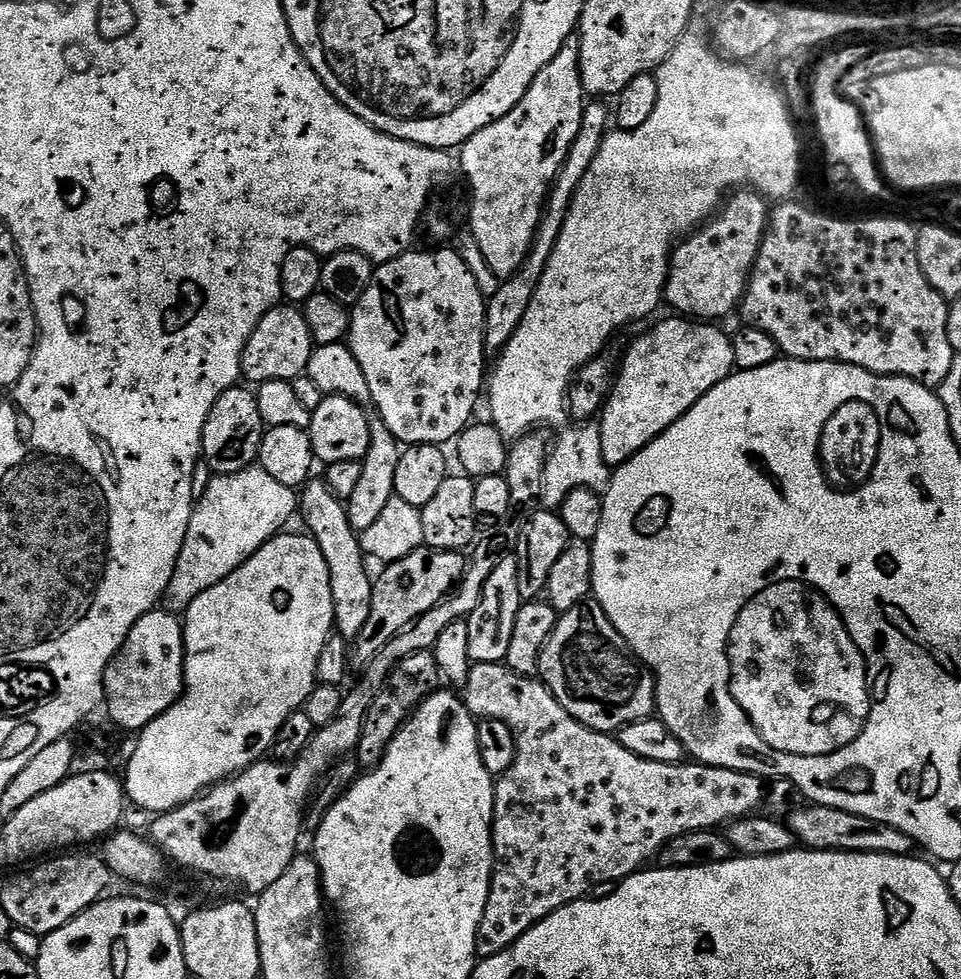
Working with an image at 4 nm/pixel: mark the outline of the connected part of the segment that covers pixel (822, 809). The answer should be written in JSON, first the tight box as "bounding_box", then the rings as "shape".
{"bounding_box":[786,804,913,856],"shape":[[[825,804],[807,807],[797,807],[786,820],[789,830],[805,849],[814,852],[869,852],[895,856],[906,856],[913,851],[912,839],[902,834],[902,830],[894,830],[894,826],[874,822],[870,818],[862,818],[858,814],[850,814],[846,810],[838,810]]]}

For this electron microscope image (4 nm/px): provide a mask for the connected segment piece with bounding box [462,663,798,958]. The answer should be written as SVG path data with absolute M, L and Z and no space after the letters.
M507 663L503 664L473 664L466 686L462 690L462 699L464 705L472 715L486 720L497 720L502 722L514 734L516 743L516 757L514 762L505 772L495 781L494 787L496 797L494 798L494 810L492 811L492 858L494 867L492 869L492 885L490 894L486 902L486 910L482 914L480 929L476 935L476 954L483 958L493 956L499 952L504 952L526 930L533 928L538 922L542 922L550 914L554 914L562 906L572 904L575 900L585 899L595 888L600 888L603 884L607 886L615 885L624 880L627 876L633 876L635 872L641 871L649 862L655 861L660 855L660 851L670 843L678 834L690 834L703 828L709 830L719 829L727 825L729 820L741 820L744 816L754 816L761 811L760 808L765 804L767 811L772 814L787 813L789 809L797 803L798 789L791 780L773 779L772 784L767 788L765 781L753 772L735 772L729 768L715 768L709 764L699 762L685 762L682 764L667 764L666 762L650 762L646 758L638 758L638 754L630 754L626 746L622 746L615 735L607 732L595 732L588 728L582 722L578 722L554 698L552 691L544 684L543 680L531 676L520 676L514 670L510 670Z

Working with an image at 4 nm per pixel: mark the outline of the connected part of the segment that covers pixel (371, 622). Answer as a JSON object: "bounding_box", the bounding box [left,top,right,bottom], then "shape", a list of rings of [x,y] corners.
{"bounding_box":[350,546,466,670],"shape":[[[427,546],[414,549],[400,561],[389,563],[384,573],[375,577],[370,598],[370,614],[350,644],[350,664],[356,670],[366,665],[404,628],[416,623],[416,619],[453,591],[454,585],[464,577],[466,560],[459,552],[439,552]]]}

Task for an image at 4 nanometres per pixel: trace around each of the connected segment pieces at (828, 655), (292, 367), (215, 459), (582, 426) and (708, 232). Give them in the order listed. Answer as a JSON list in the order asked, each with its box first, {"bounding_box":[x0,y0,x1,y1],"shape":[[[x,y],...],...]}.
[{"bounding_box":[728,580,851,760],"shape":[[[787,580],[784,584],[775,584],[762,590],[762,594],[758,594],[753,603],[747,604],[740,611],[732,627],[732,638],[728,641],[728,661],[732,671],[732,683],[738,706],[742,706],[748,721],[755,726],[758,734],[762,734],[770,750],[778,750],[778,754],[791,754],[793,758],[808,760],[828,760],[828,756],[840,756],[840,752],[848,752],[848,680],[844,680],[844,648],[848,648],[851,641],[836,609],[815,588],[809,588],[799,580]]]},{"bounding_box":[240,307,314,386],"shape":[[[284,307],[270,309],[262,318],[262,322],[258,322],[254,334],[250,334],[250,342],[240,363],[243,379],[249,385],[259,386],[275,380],[291,382],[308,371],[308,363],[314,351],[310,326],[306,326],[303,311],[299,307]]]},{"bounding_box":[200,386,266,476],"shape":[[[237,386],[226,390],[214,402],[202,430],[200,450],[202,460],[209,470],[218,476],[238,474],[238,470],[253,467],[260,459],[260,443],[264,437],[266,425],[262,413],[258,410],[258,398],[255,391],[248,386]]]},{"bounding_box":[542,422,614,510],"shape":[[[580,422],[576,428],[568,428],[556,444],[551,445],[548,454],[548,465],[544,475],[544,494],[542,504],[545,509],[558,510],[564,504],[564,499],[574,490],[589,488],[592,492],[607,493],[614,475],[613,469],[602,458],[602,434],[600,425],[596,422]]]},{"bounding_box":[664,190,769,322],"shape":[[[736,190],[707,223],[683,237],[673,247],[667,265],[668,285],[664,288],[664,296],[669,306],[677,308],[681,317],[695,318],[700,322],[716,322],[720,317],[737,311],[758,258],[769,211],[769,201],[759,192]]]}]

